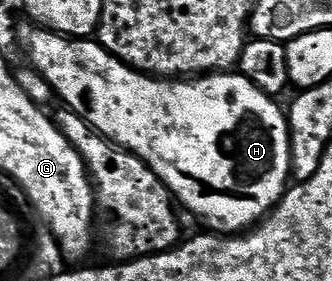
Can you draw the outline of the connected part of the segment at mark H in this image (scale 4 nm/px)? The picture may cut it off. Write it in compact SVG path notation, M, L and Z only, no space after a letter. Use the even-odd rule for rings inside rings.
M25 22L18 28L18 36L22 39L24 47L30 51L29 63L34 71L50 83L55 97L63 100L69 111L81 116L86 123L95 128L100 135L105 136L112 144L119 148L136 154L149 166L160 178L160 182L166 184L171 196L183 209L187 208L194 216L199 216L207 224L209 231L214 234L242 234L259 225L273 212L277 204L286 195L288 181L291 179L290 171L290 121L287 113L278 105L279 101L273 96L264 94L264 90L257 88L248 78L237 71L211 72L193 78L159 78L148 76L145 72L137 72L135 68L127 66L123 60L116 58L109 50L102 47L94 38L67 38L48 31L47 28L39 28L33 23Z

